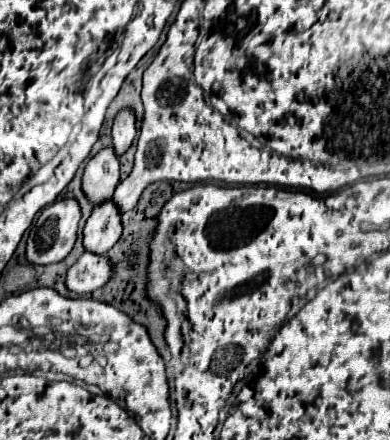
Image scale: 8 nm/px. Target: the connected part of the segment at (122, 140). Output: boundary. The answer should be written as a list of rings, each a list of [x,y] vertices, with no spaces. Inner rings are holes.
[[[127,107],[117,113],[115,123],[113,123],[113,147],[119,157],[131,145],[133,137],[135,137],[135,113],[133,109]]]

